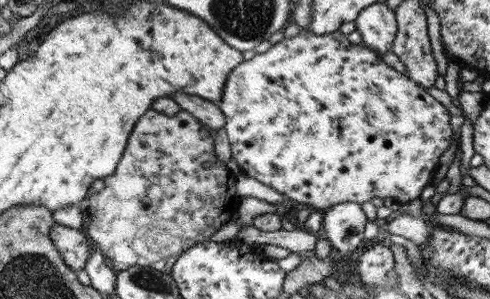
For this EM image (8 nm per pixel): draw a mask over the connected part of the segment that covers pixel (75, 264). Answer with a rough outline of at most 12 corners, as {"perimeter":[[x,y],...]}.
{"perimeter":[[53,223],[49,238],[64,264],[77,273],[86,264],[88,237]]}

